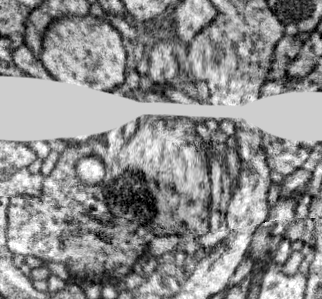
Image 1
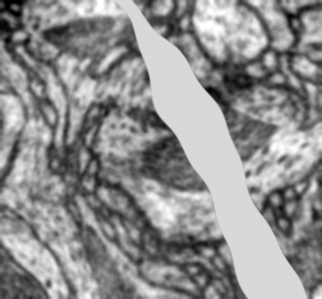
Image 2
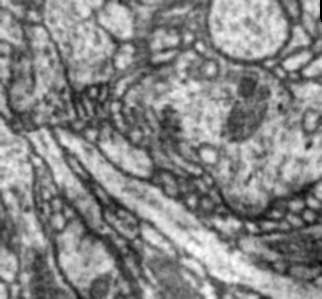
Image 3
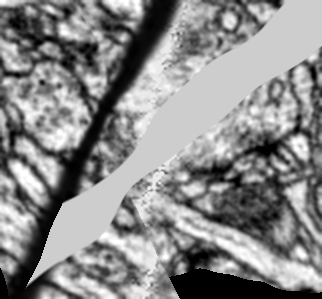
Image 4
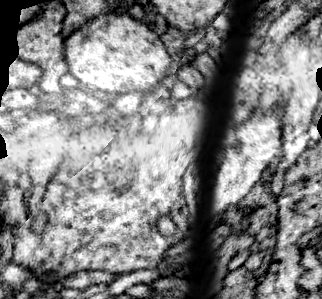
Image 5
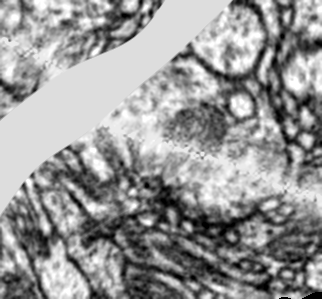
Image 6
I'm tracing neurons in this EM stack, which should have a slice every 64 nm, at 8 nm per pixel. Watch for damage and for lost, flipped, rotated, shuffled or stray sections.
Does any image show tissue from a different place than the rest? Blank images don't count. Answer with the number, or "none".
none

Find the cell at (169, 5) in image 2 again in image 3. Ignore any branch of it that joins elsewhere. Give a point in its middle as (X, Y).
(163, 40)

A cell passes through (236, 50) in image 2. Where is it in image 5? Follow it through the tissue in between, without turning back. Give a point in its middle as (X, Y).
(120, 52)

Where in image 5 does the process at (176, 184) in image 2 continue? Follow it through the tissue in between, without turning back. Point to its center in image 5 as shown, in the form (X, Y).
(107, 214)

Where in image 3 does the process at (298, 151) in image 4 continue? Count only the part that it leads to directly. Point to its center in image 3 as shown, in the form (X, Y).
(321, 190)

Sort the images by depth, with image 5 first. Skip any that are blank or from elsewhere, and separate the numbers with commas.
5, 4, 3, 1, 6, 2

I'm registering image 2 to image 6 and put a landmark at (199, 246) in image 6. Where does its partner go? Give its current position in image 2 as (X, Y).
(168, 269)

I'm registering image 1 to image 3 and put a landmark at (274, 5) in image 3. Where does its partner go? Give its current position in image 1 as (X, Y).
(51, 24)

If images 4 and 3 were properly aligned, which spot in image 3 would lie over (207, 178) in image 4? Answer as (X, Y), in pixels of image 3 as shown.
(244, 216)

